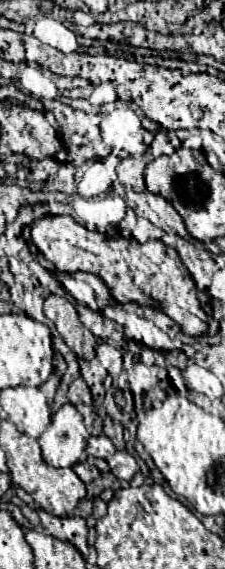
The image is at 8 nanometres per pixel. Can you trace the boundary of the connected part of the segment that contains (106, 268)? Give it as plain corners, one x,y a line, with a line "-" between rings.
47,214
31,224
31,238
39,252
55,264
59,272
89,272
99,276
111,296
119,304
135,302
141,306
151,306
163,310
171,320
175,320
183,334
201,336
207,332
207,314
199,306
197,288
187,274
177,250
159,240
149,240
139,244
127,238
109,238
99,232
91,232
77,224
71,216

